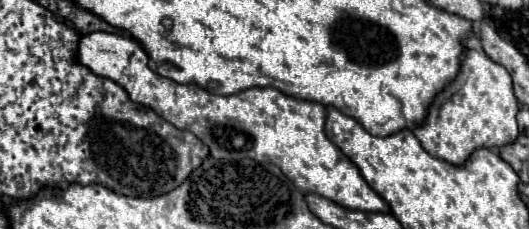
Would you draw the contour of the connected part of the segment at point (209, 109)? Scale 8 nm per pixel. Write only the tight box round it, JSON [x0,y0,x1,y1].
[76,31,390,211]

